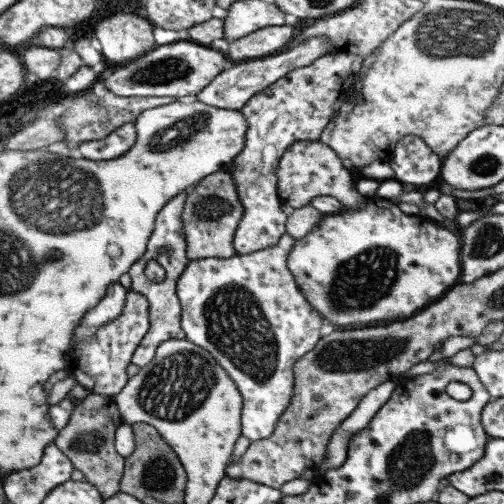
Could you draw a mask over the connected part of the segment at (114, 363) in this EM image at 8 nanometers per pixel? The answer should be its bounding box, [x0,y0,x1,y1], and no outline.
[64,289,149,395]

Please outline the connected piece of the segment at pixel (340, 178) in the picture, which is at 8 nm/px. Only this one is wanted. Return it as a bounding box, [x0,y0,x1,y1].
[274,140,366,209]

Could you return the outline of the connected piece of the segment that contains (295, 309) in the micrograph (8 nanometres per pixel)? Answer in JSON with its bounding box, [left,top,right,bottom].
[175,233,324,443]

